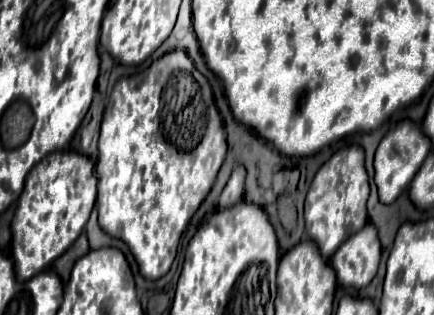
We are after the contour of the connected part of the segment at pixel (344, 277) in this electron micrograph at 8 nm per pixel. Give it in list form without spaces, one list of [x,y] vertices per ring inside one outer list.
[[[365,224],[355,236],[349,236],[331,258],[331,266],[341,286],[365,288],[377,274],[381,258],[381,244],[377,228]]]

